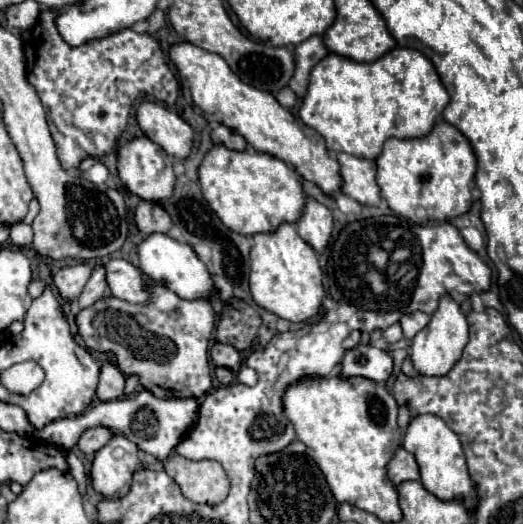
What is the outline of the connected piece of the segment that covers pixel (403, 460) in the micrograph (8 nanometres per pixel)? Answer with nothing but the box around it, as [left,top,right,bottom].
[389,448,419,486]

